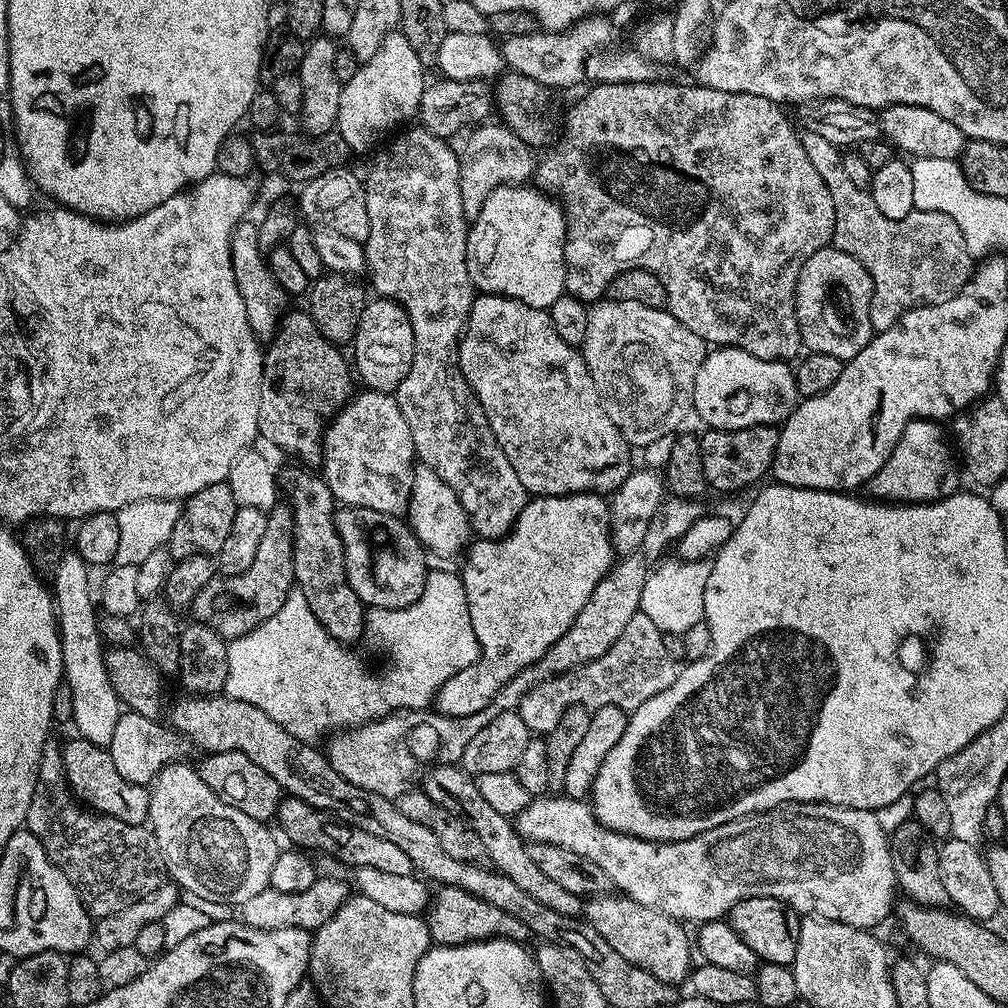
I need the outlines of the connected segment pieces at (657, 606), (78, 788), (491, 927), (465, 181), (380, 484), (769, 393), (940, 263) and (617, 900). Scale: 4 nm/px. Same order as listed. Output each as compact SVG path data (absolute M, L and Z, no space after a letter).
M665 559L646 578L639 611L644 612L646 618L650 618L650 622L654 622L654 626L658 626L658 630L662 633L676 632L676 634L683 634L686 630L690 630L690 626L694 626L694 622L705 619L704 587L706 586L706 578L710 578L711 569L711 563L708 560Z
M73 738L69 744L63 745L62 751L69 789L81 805L87 806L93 812L99 812L101 816L118 818L127 824L143 825L147 821L150 810L149 789L131 784L122 778L111 761L107 748L94 746L88 740Z
M441 887L439 891L437 896L435 893L426 912L426 923L428 932L432 936L433 945L473 944L476 940L519 940L524 942L529 939L528 928L522 926L522 922L518 922L518 918L514 918L514 914L506 914L506 910L498 910L498 906L490 906L490 902L482 902L482 898L478 898L461 888Z
M485 122L473 127L467 133L468 141L460 158L460 189L462 190L462 210L465 217L475 218L482 210L486 198L503 184L528 184L534 176L534 152L514 130L503 122Z
M357 391L325 427L322 479L330 486L334 499L349 508L373 508L388 516L403 517L408 511L408 501L412 498L412 460L416 459L410 426L406 426L406 417L402 414L395 395L387 392Z
M716 346L705 355L694 382L692 406L708 428L738 430L759 424L779 426L798 403L796 373L782 360L763 360L741 348Z
M805 131L802 136L806 154L810 154L810 162L814 162L814 170L822 174L826 186L830 190L830 198L834 198L836 221L832 231L832 244L838 250L858 258L872 279L872 297L870 298L870 322L873 333L885 332L894 326L896 319L904 312L909 312L921 304L937 304L943 300L953 300L962 290L974 271L974 257L968 253L966 238L962 230L958 230L958 222L946 214L937 212L917 212L906 214L906 218L895 220L886 218L878 206L874 206L871 191L854 186L844 169L844 156L841 149L833 146L826 138Z
M605 894L592 899L583 905L582 916L591 924L626 962L654 974L663 984L680 986L689 979L694 967L692 953L693 941L684 933L685 925L672 916L662 914L658 910L644 908L623 894Z

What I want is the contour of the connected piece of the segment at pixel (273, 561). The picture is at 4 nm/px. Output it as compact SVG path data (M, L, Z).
M277 502L268 514L266 534L258 545L258 554L253 564L237 576L220 576L206 582L198 590L198 598L190 605L191 619L197 624L210 626L223 640L236 640L250 634L266 618L278 614L278 606L294 591L294 518L287 503Z

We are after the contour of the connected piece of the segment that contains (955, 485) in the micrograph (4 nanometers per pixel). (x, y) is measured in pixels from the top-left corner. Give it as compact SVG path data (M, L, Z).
M935 420L909 422L906 430L902 430L902 438L898 438L890 458L882 462L882 470L878 470L878 474L868 481L867 491L872 491L869 493L881 502L898 504L931 504L934 500L953 496L961 487L962 472L950 447L949 437L947 440L940 428L943 427Z

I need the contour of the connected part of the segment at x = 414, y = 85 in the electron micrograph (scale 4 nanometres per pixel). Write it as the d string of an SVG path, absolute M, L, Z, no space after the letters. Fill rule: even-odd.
M394 31L385 38L374 58L363 61L354 78L340 89L335 131L342 134L349 150L353 153L366 151L383 132L399 129L403 120L411 116L413 119L419 113L420 99L426 87L424 72L425 64L401 32Z

